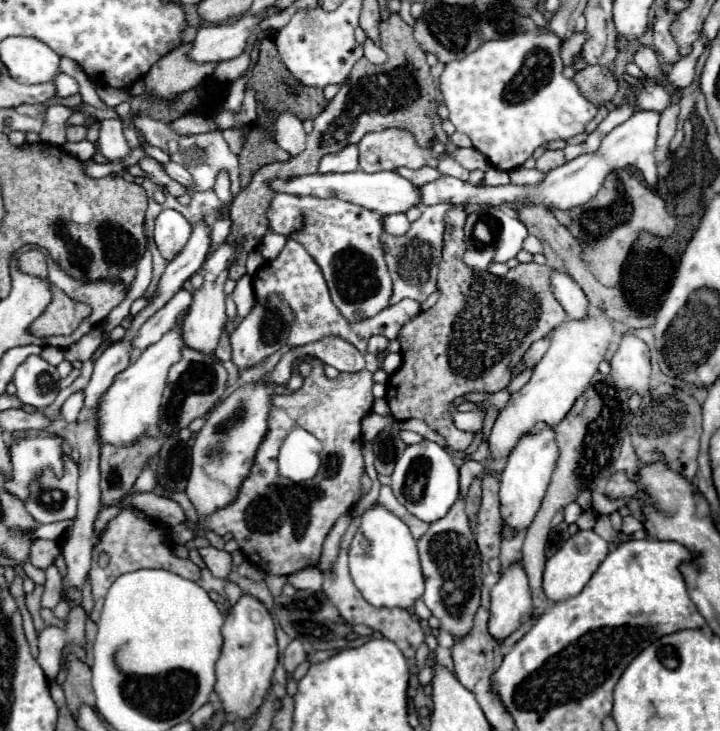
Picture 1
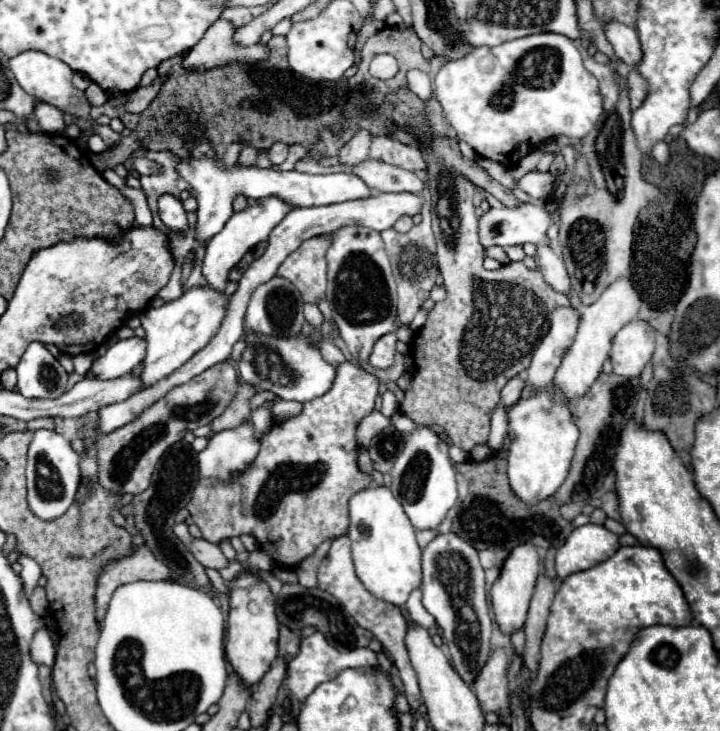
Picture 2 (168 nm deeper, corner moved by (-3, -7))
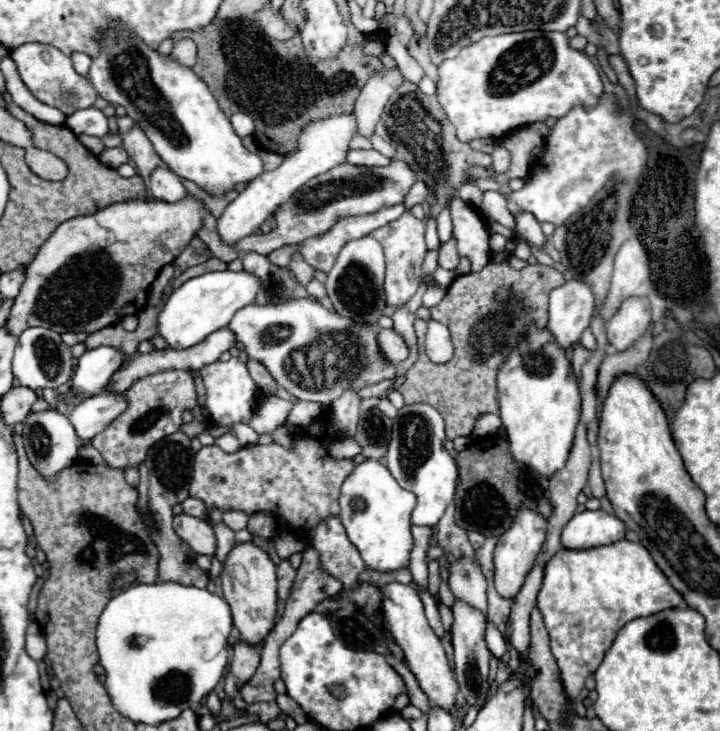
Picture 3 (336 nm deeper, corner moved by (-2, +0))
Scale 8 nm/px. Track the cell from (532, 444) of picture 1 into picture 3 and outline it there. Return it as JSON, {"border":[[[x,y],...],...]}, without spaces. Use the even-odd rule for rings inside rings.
{"border":[[[532,324],[526,338],[512,348],[500,366],[496,384],[500,418],[508,434],[512,456],[550,478],[566,464],[580,418],[580,392],[566,350],[554,344],[550,332]]]}

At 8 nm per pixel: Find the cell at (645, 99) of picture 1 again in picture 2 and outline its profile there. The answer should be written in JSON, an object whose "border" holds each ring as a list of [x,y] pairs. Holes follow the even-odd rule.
{"border":[[[629,73],[629,79],[627,79],[627,85],[629,85],[629,99],[631,99],[631,109],[637,109],[643,105],[643,99],[647,99],[647,81],[639,75],[639,73]]]}

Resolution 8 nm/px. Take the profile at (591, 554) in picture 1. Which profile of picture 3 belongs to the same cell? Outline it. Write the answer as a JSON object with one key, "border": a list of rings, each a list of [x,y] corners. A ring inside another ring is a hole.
{"border":[[[598,510],[576,512],[562,530],[562,548],[596,548],[622,540],[626,526],[614,514]]]}

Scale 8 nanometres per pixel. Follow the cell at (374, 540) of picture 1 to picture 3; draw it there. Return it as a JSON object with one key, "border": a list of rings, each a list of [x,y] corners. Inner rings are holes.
{"border":[[[370,458],[362,464],[356,464],[342,484],[338,504],[346,534],[362,554],[362,560],[368,568],[392,572],[408,566],[412,548],[410,514],[414,510],[416,496],[410,490],[404,490],[384,464]]]}

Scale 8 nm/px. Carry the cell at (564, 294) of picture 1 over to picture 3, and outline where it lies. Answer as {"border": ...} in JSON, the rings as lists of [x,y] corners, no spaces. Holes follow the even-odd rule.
{"border":[[[518,212],[518,216],[514,216],[516,220],[516,232],[526,240],[526,242],[532,242],[536,246],[544,246],[544,232],[540,228],[540,222],[534,220],[534,216],[530,216],[530,212]]]}

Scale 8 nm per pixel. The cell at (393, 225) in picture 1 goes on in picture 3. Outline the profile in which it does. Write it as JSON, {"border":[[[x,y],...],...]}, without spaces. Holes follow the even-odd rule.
{"border":[[[416,180],[416,184],[412,186],[412,190],[408,192],[408,196],[406,196],[404,204],[406,204],[408,208],[412,208],[414,204],[424,202],[428,196],[430,196],[430,188],[426,188],[426,184],[424,184],[422,180]]]}

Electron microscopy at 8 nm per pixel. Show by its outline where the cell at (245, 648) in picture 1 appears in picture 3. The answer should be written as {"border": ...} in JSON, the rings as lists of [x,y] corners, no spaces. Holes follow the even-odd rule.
{"border":[[[252,542],[234,544],[230,554],[226,556],[224,570],[220,574],[222,592],[226,602],[232,608],[234,626],[238,628],[242,640],[248,644],[262,644],[268,632],[274,628],[276,620],[276,566],[270,560],[268,552],[258,548]]]}

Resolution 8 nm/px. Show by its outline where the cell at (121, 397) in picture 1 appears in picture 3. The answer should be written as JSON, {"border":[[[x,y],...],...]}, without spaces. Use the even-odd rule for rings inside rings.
{"border":[[[224,270],[224,272],[208,272],[198,278],[190,278],[176,292],[170,294],[164,310],[158,314],[158,332],[174,350],[184,350],[200,344],[208,334],[228,326],[234,312],[252,304],[260,288],[258,276],[240,270]]]}

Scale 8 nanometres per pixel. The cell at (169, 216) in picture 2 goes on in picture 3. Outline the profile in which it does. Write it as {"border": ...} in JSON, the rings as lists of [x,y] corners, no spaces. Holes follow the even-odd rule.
{"border":[[[154,168],[150,176],[150,190],[154,198],[166,200],[166,202],[178,202],[186,196],[186,188],[182,186],[182,178],[174,174],[170,168]]]}

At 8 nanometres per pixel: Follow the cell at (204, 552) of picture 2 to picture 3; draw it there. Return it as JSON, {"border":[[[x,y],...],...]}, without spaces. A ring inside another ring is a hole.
{"border":[[[178,514],[174,516],[174,530],[176,534],[188,542],[188,546],[196,552],[196,554],[206,554],[206,556],[214,556],[216,552],[216,536],[212,530],[212,524],[188,514]]]}

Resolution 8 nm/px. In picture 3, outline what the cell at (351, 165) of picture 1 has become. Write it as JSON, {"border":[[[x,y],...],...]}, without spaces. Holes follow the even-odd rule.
{"border":[[[384,68],[384,72],[372,72],[368,82],[360,90],[354,106],[354,114],[358,118],[358,134],[366,138],[374,134],[384,104],[402,82],[404,78],[398,68]]]}

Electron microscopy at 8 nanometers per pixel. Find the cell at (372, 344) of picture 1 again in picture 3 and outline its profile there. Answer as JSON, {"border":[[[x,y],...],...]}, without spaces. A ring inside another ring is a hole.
{"border":[[[394,328],[380,330],[378,344],[380,344],[380,350],[386,354],[386,358],[392,364],[398,364],[398,362],[402,362],[402,360],[408,358],[408,346],[406,346],[404,338]]]}

